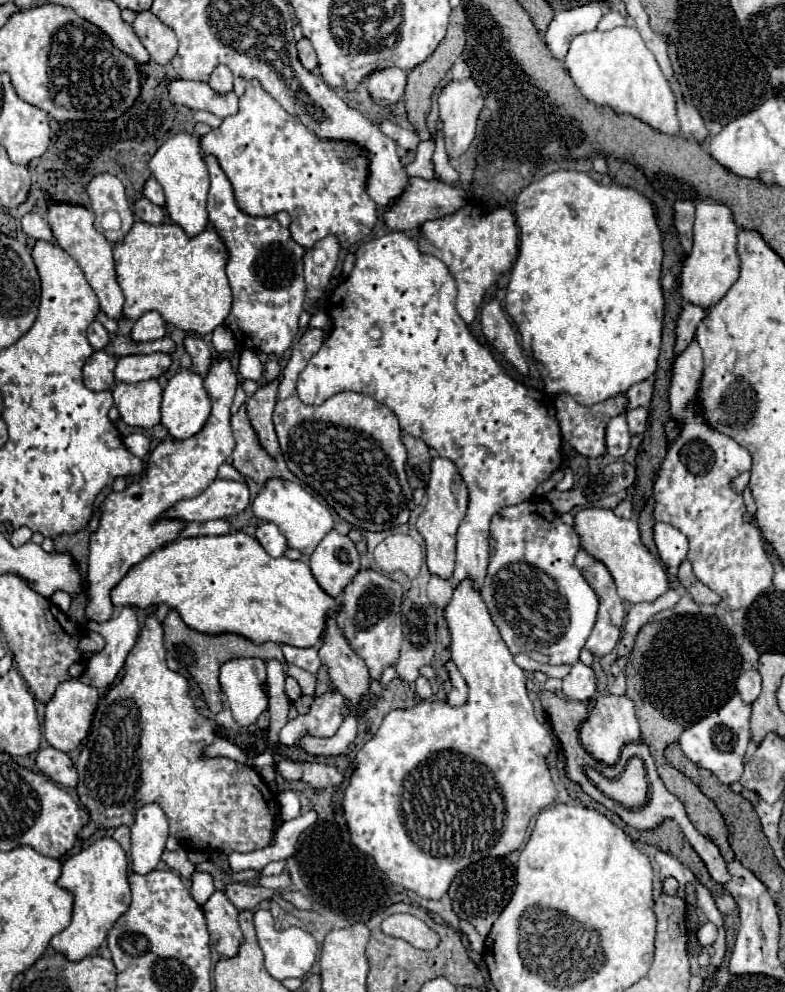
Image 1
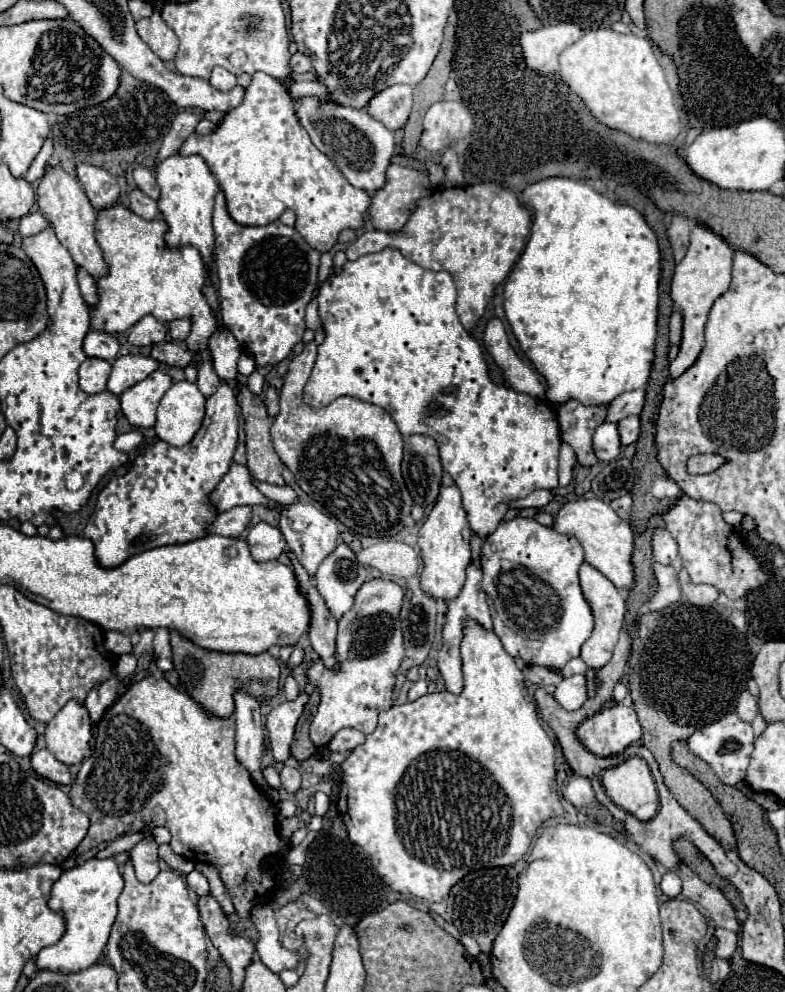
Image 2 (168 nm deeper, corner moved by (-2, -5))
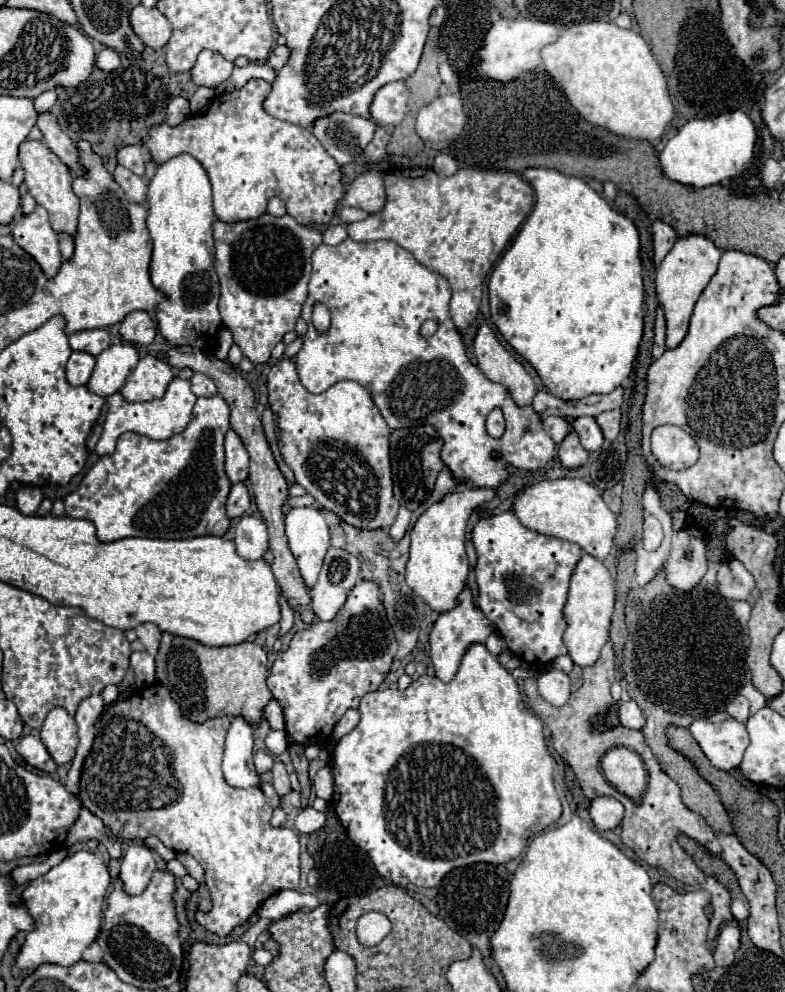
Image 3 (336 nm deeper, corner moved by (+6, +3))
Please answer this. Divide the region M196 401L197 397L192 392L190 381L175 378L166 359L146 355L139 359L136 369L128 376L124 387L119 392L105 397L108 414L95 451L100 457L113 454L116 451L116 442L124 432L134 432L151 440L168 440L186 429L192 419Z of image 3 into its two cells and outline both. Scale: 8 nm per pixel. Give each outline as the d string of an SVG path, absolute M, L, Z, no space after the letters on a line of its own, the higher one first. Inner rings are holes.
M146 355L131 372L124 387L119 390L128 402L148 402L164 397L174 374L166 359L155 355Z
M179 377L173 378L166 389L164 397L148 402L128 402L122 394L115 392L105 397L108 406L106 422L103 423L103 430L100 439L96 443L95 451L98 456L113 454L116 450L116 442L124 432L134 432L142 436L147 436L151 440L168 440L175 434L180 434L186 429L187 424L192 419L192 410L197 401L197 397L191 389L191 382Z

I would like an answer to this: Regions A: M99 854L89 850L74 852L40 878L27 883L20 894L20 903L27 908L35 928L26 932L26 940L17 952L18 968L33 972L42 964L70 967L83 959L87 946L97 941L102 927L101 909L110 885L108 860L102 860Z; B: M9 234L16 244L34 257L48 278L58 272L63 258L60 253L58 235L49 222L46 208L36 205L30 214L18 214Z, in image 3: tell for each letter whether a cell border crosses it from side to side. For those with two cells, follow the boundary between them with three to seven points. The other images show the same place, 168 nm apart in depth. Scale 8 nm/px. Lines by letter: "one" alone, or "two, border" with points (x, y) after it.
A: one
B: one

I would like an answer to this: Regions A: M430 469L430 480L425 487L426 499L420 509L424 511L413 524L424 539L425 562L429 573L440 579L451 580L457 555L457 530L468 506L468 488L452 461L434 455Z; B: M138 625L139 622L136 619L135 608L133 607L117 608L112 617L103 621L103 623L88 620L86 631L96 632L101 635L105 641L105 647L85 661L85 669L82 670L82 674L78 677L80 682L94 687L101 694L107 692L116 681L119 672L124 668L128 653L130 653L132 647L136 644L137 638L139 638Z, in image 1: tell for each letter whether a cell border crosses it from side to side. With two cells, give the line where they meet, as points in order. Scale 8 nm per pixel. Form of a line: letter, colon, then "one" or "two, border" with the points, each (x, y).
A: one
B: one

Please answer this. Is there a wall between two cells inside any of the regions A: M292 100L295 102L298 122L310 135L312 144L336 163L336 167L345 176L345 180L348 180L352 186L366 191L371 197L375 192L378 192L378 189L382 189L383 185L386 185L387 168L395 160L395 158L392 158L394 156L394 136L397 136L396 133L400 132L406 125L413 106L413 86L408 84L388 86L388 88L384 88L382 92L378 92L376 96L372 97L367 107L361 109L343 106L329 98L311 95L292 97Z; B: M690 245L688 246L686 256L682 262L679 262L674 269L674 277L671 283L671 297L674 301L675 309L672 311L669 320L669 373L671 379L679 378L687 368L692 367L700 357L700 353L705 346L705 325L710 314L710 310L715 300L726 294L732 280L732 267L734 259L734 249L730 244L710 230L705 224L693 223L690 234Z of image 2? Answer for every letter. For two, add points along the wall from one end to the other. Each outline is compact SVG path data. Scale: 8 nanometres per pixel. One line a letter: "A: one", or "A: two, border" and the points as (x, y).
A: two, border (364, 109), (384, 126), (396, 132)
B: two, border (675, 309), (678, 310), (682, 317), (682, 332), (678, 352), (675, 358), (669, 361)

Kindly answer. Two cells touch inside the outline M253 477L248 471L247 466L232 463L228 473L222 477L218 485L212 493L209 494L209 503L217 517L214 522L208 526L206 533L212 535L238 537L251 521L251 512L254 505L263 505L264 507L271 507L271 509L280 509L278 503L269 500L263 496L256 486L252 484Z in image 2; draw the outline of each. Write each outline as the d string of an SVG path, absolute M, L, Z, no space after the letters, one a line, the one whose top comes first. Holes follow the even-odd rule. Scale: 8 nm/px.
M232 463L228 473L209 494L209 503L216 515L237 506L263 505L271 509L280 509L278 503L269 500L257 490L252 480L247 466Z
M237 506L227 512L218 514L214 522L208 526L206 533L212 535L238 537L251 521L252 507Z

